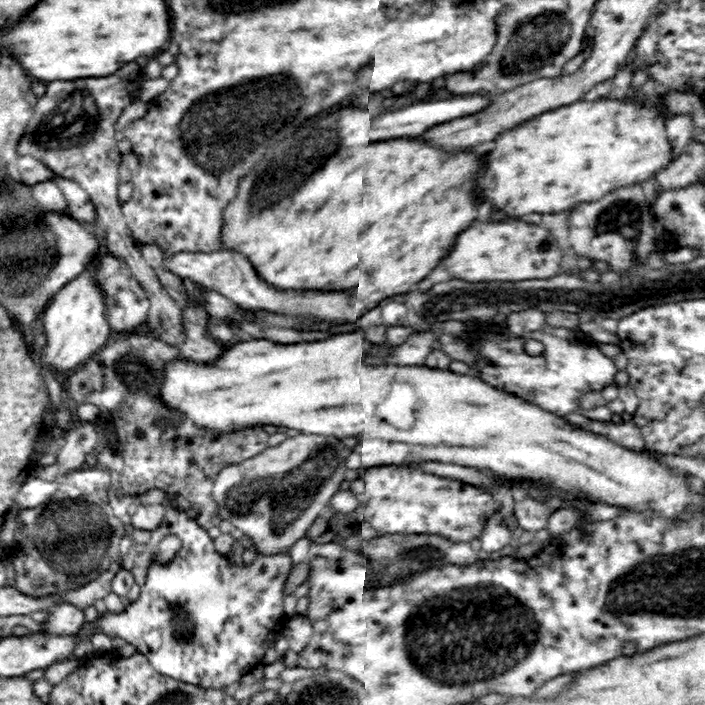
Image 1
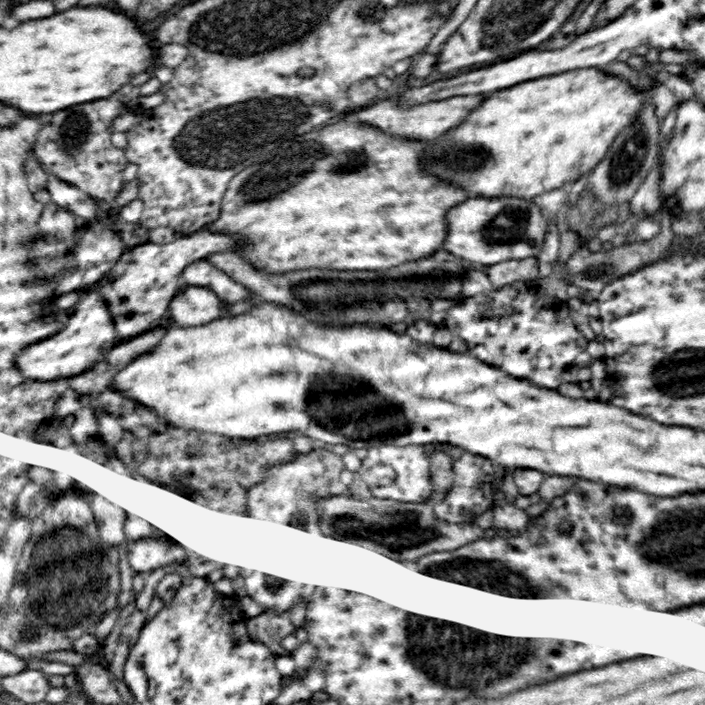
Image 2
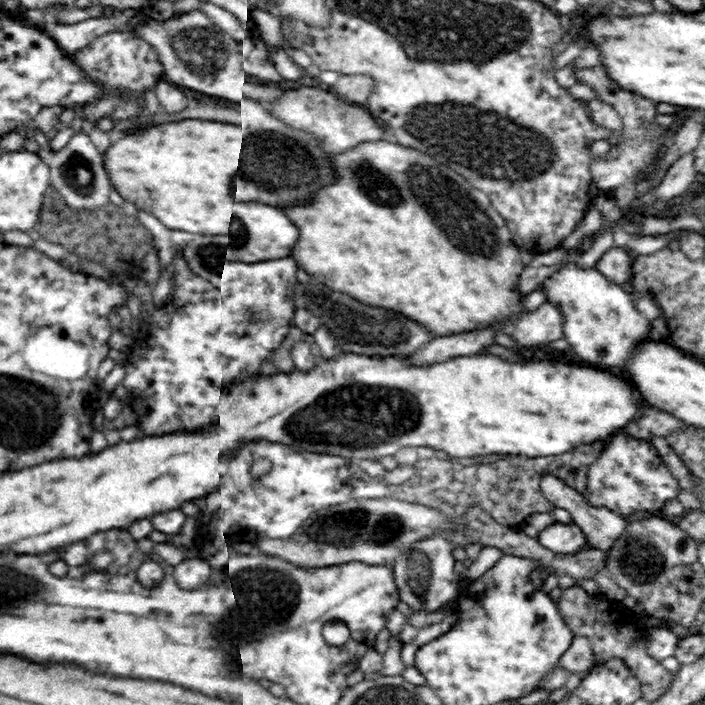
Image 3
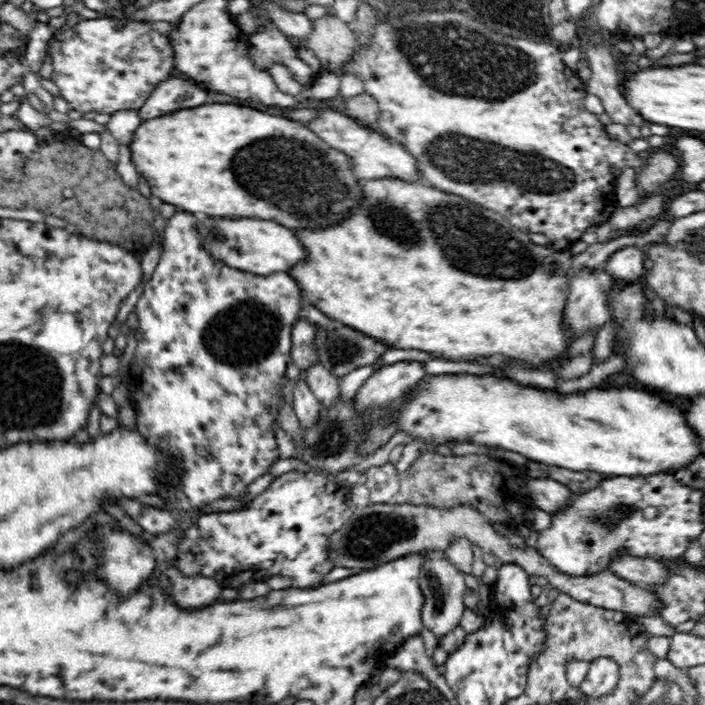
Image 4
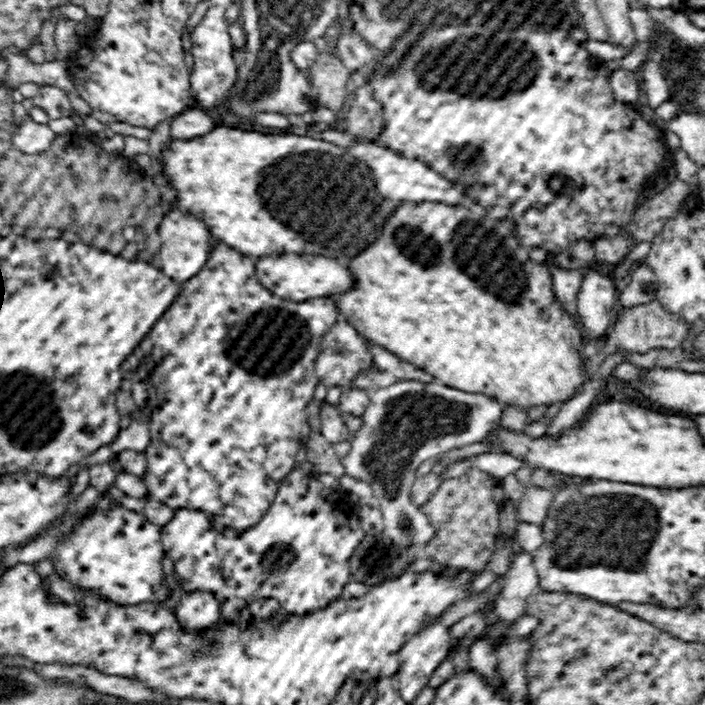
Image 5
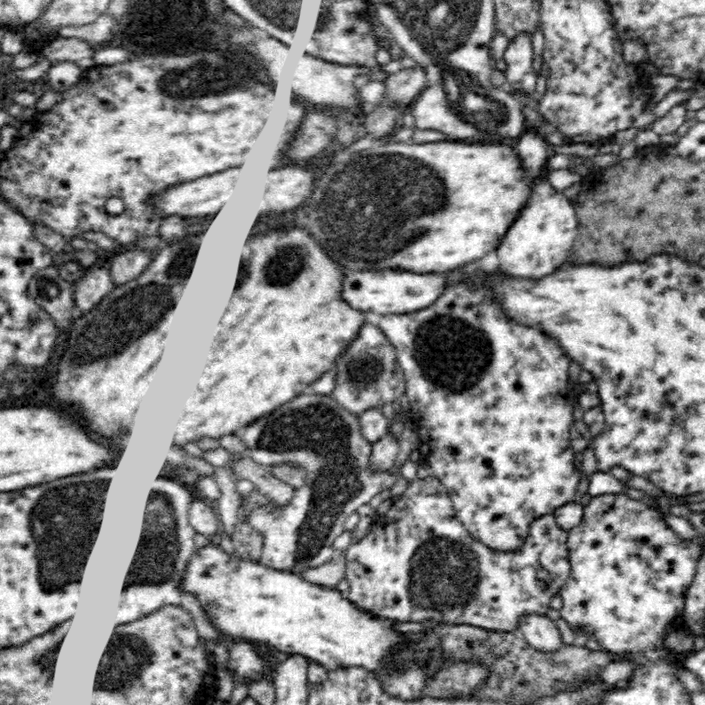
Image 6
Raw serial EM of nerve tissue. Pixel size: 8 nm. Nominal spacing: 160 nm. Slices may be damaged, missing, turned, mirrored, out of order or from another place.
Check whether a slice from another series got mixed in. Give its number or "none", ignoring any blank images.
none

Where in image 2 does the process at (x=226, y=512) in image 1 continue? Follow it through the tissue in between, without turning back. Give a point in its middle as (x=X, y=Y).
(x=282, y=504)

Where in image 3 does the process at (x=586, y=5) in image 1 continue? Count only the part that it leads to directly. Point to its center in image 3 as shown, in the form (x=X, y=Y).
(x=195, y=53)

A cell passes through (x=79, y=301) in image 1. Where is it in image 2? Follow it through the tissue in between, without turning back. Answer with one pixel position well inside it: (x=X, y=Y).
(x=83, y=341)

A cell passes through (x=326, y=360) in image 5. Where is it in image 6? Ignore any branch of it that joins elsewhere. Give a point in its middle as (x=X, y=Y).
(x=366, y=376)

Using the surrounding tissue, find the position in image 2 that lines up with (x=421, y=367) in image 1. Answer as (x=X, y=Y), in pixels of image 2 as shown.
(x=438, y=333)

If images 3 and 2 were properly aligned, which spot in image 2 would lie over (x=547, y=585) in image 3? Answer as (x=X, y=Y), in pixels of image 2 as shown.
(x=150, y=618)

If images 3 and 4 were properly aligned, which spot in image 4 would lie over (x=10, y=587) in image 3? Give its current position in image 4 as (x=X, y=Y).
(x=5, y=594)

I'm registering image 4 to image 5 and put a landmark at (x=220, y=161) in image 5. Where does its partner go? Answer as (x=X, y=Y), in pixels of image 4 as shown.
(x=210, y=146)

